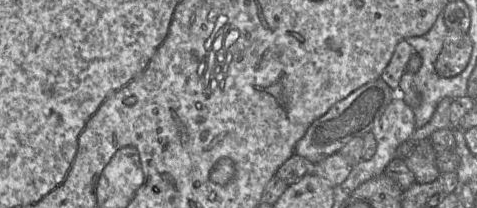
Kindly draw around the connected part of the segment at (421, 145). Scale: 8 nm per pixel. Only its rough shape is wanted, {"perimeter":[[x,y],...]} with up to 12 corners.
{"perimeter":[[417,141],[404,159],[417,183],[431,183],[440,172],[436,151]]}

